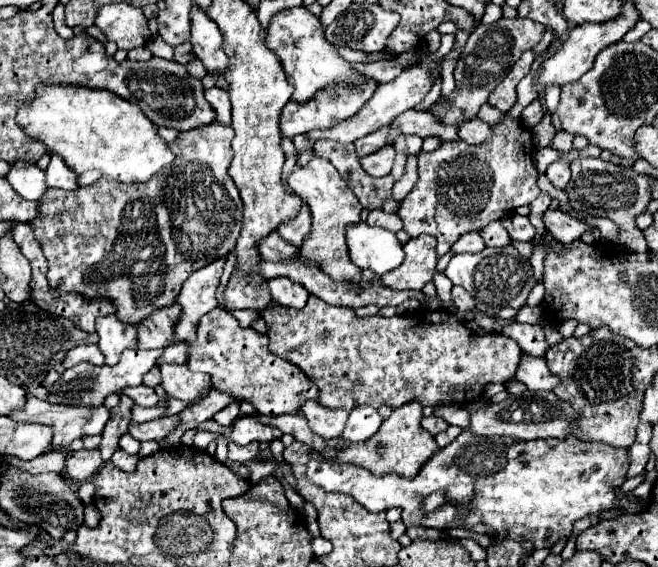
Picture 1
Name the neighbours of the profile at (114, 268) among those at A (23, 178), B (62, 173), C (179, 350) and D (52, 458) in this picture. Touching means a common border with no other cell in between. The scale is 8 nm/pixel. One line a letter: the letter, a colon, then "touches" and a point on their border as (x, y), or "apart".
A: touches (43, 194)
B: touches (63, 189)
C: apart
D: apart

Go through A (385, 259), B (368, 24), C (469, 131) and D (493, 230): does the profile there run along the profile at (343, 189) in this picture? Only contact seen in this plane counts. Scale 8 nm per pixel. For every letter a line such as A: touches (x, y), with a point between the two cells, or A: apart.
A: touches (347, 246)
B: apart
C: apart
D: apart

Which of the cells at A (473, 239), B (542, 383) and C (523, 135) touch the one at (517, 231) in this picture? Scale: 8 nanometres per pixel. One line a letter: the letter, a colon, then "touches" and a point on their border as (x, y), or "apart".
A: apart
B: apart
C: touches (507, 213)

